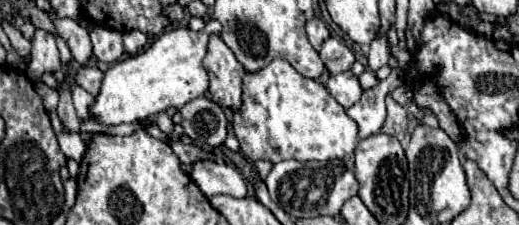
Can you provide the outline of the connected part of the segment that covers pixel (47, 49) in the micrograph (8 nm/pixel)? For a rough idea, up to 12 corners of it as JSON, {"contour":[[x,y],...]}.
{"contour":[[45,29],[33,35],[27,77],[59,71],[55,35]]}

